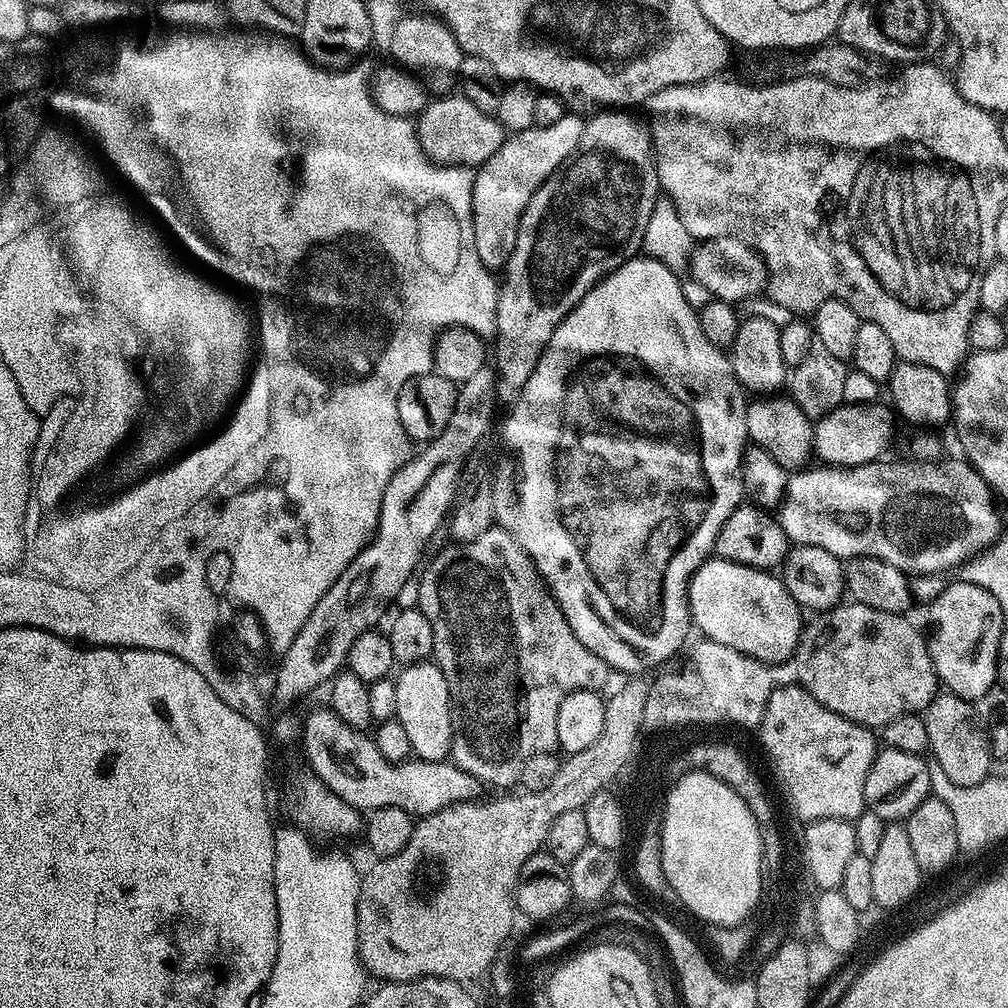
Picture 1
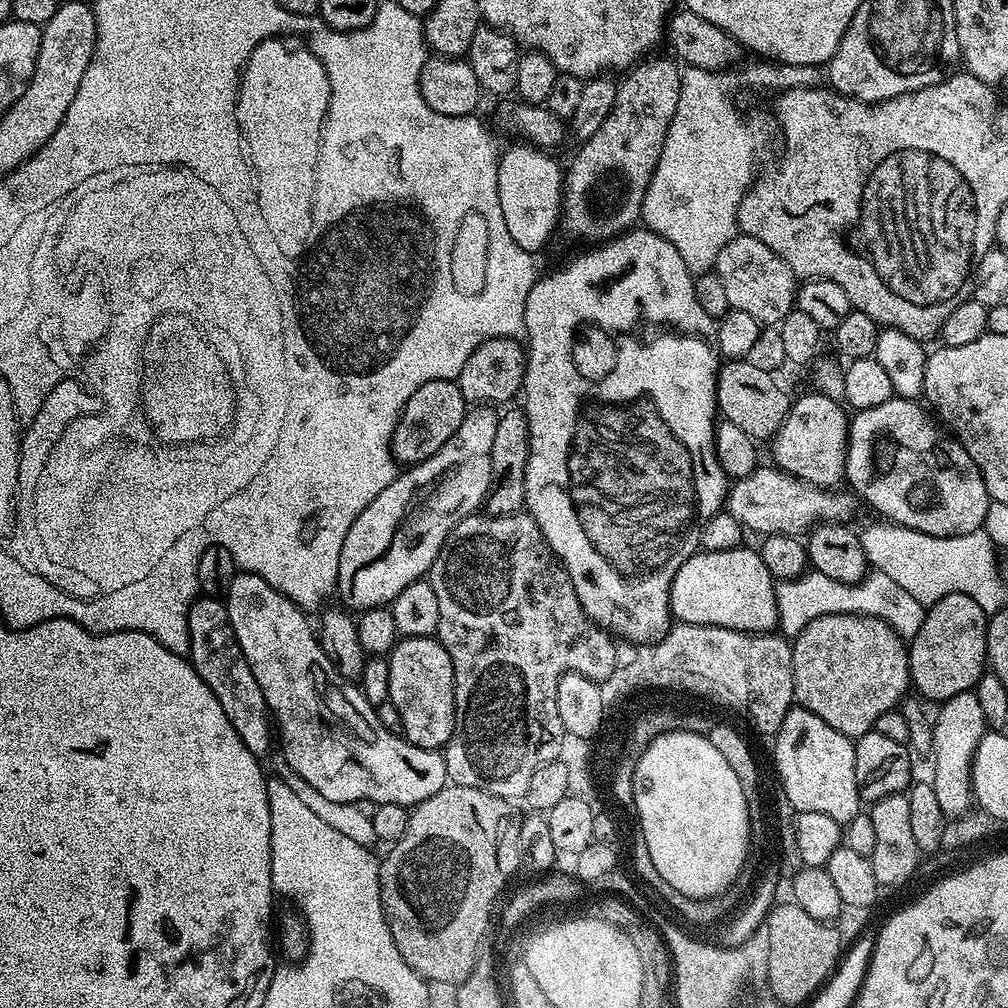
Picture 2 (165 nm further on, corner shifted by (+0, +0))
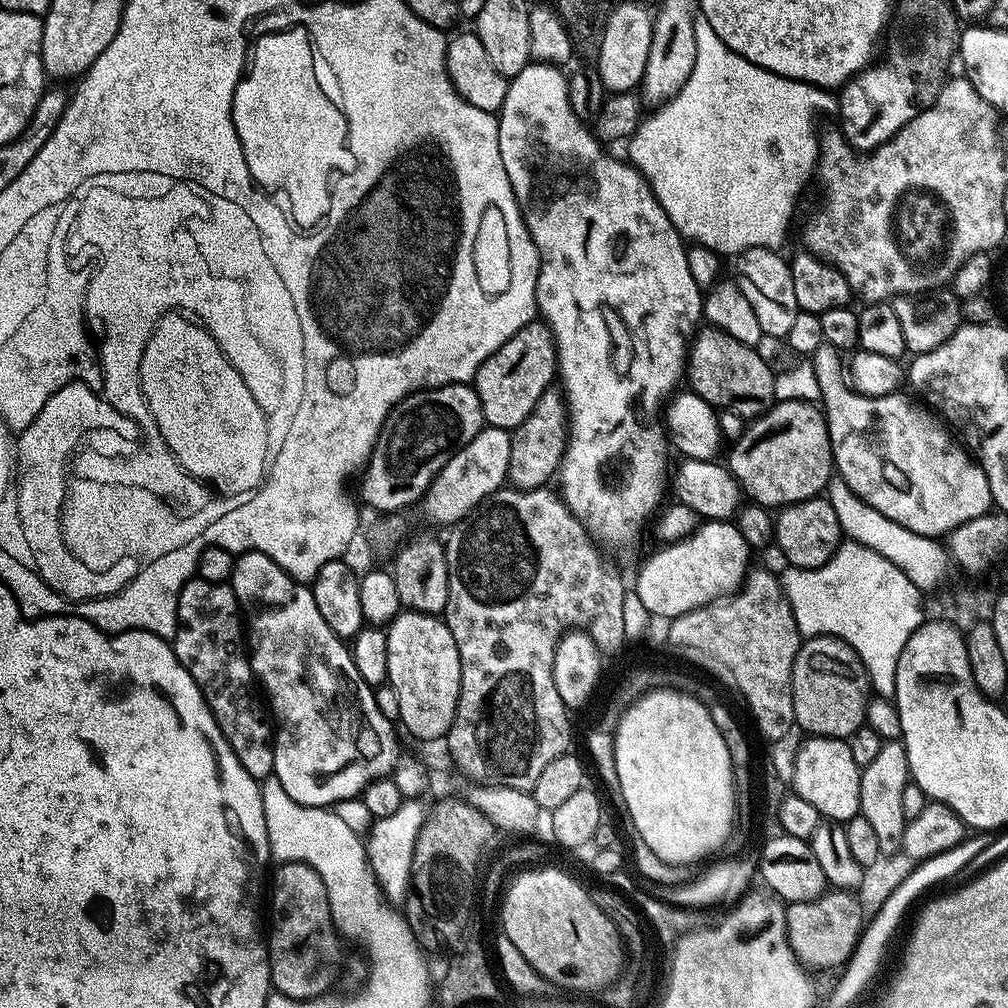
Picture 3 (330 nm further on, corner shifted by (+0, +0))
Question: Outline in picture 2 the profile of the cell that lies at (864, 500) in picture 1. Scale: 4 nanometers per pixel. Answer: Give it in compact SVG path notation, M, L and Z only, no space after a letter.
M775 466L767 467L757 467L756 471L750 473L746 478L735 481L729 487L726 497L726 511L739 524L744 525L749 533L760 532L759 534L763 534L764 536L781 535L799 537L821 522L844 522L849 519L847 516L852 512L852 500L854 501L851 491L836 492L840 490L818 488L815 484L807 484L804 480L798 480L796 477L788 475L787 472L781 472Z

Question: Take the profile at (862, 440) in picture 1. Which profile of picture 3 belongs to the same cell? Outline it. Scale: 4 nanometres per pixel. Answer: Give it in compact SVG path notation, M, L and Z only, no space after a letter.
M781 400L773 403L768 411L757 416L748 429L736 440L732 453L726 459L726 467L741 486L743 495L769 509L779 510L786 504L819 497L827 489L834 475L833 449L823 411L815 403L806 400Z

